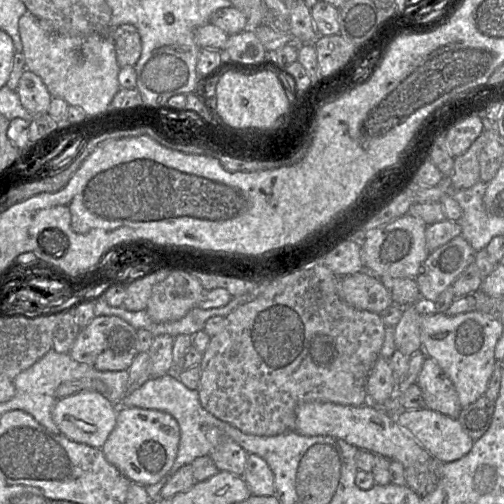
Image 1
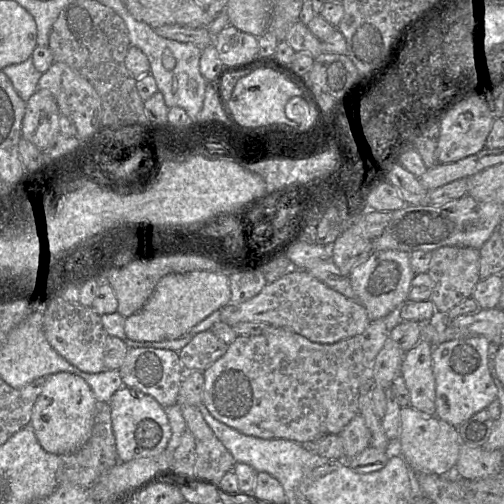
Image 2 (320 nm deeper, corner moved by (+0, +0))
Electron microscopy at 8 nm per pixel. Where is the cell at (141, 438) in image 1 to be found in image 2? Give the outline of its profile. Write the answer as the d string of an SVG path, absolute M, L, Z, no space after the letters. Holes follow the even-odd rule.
M122 385L111 396L110 416L119 462L156 456L165 450L172 434L171 426L165 408L151 395L144 394L138 388Z

